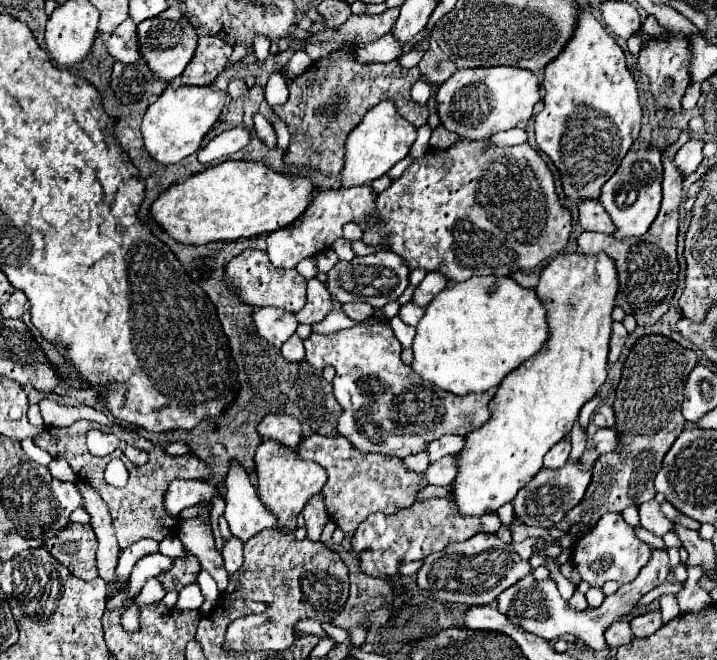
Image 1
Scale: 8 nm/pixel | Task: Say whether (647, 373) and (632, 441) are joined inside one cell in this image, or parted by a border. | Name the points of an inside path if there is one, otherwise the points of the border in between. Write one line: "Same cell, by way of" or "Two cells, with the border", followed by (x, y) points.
Same cell, by way of (638, 406)

